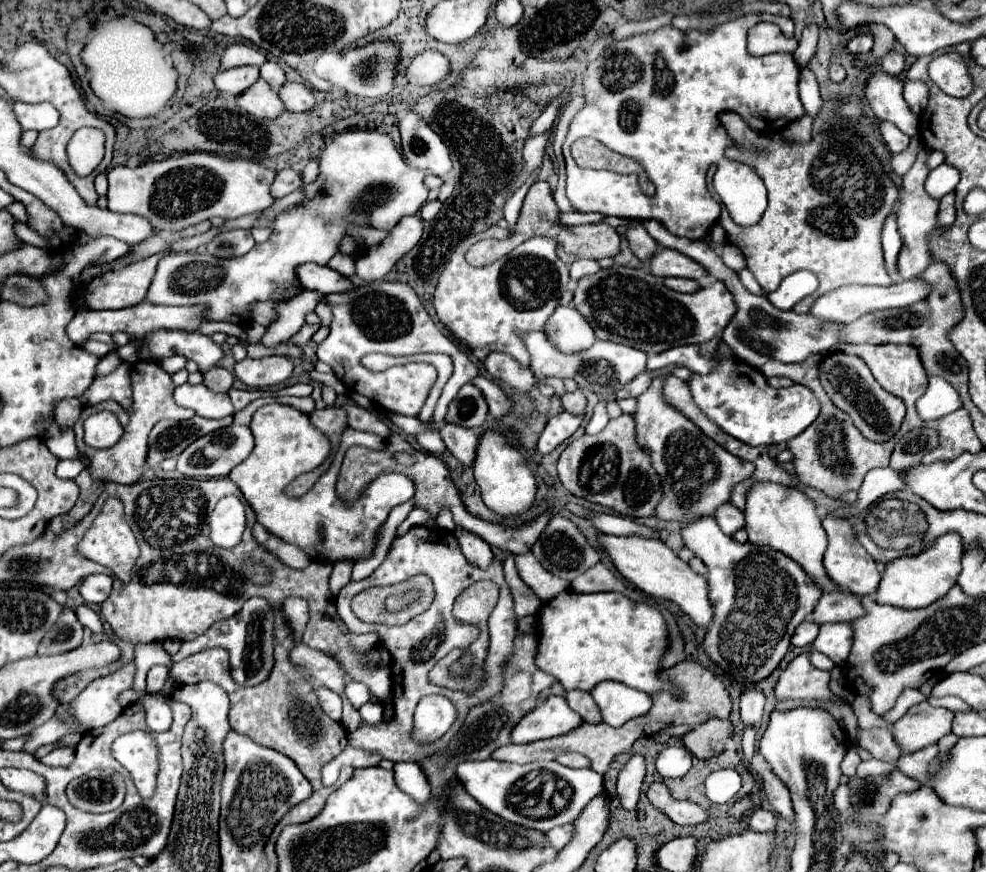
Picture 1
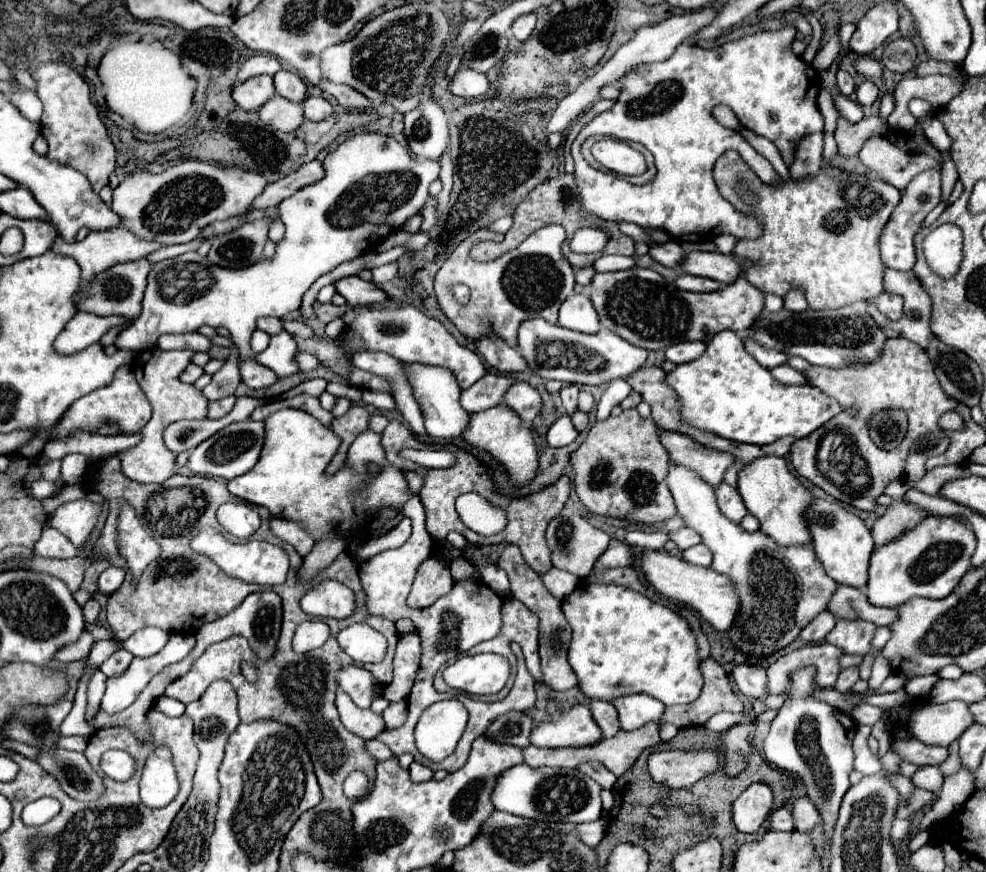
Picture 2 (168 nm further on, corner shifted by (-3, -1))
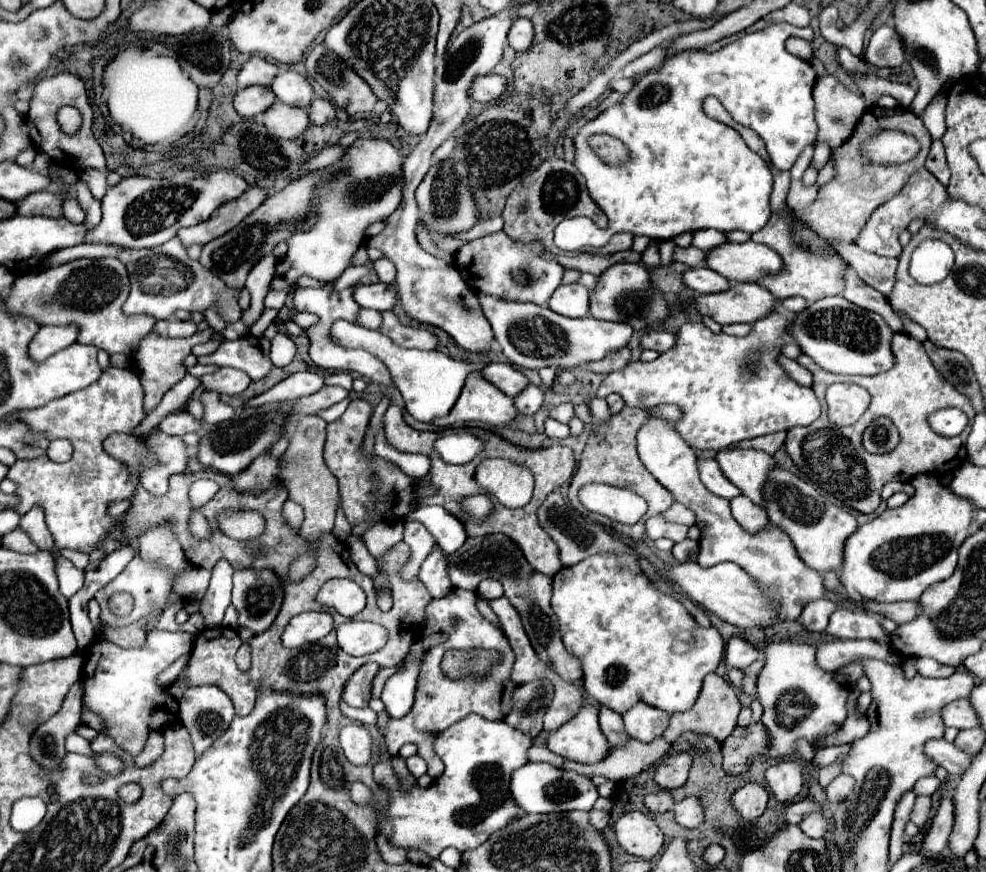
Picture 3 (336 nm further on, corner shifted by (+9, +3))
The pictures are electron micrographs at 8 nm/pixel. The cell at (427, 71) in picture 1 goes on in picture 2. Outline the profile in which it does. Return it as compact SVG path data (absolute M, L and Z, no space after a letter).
M458 70L452 80L448 82L446 90L462 96L462 98L478 98L488 92L488 80L484 74L478 74L476 70Z

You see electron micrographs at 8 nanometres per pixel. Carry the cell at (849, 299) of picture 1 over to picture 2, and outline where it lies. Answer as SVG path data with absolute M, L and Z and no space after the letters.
M882 292L880 296L866 300L866 304L874 304L884 316L888 316L890 320L898 320L902 316L902 304L904 298L898 294L890 294L890 292Z

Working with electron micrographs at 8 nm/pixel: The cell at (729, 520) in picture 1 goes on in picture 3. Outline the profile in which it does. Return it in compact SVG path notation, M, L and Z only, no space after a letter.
M698 458L698 470L700 470L702 484L710 492L714 492L716 496L732 500L732 498L742 494L742 492L738 492L738 488L730 480L724 478L724 474L722 474L722 470L714 458Z

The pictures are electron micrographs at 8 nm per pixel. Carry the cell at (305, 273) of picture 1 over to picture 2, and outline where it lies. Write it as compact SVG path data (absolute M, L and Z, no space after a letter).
M358 276L340 278L334 282L334 288L348 300L350 306L370 306L386 298L386 294L374 282L366 282Z

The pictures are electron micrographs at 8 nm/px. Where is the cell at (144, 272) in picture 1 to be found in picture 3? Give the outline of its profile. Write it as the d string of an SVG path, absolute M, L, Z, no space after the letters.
M80 258L58 268L48 268L38 274L18 276L10 286L10 292L2 296L2 302L10 314L26 316L38 326L78 326L78 342L94 344L96 348L106 350L108 354L128 354L132 356L138 348L138 342L152 332L156 318L147 314L126 316L122 304L130 292L130 282L126 266L118 258Z

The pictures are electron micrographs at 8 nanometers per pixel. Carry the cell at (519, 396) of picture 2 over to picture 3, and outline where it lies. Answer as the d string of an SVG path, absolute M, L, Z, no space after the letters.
M528 384L526 390L522 390L522 392L518 394L518 398L514 398L514 406L516 406L516 410L522 412L522 414L536 414L536 412L540 410L542 402L544 402L544 392L542 392L542 388L532 386L532 384Z

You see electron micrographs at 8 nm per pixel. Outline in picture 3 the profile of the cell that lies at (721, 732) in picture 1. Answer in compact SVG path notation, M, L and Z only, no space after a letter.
M762 722L750 724L746 728L736 726L734 732L724 740L724 770L728 774L742 774L750 768L758 754L766 754L770 748L770 734Z

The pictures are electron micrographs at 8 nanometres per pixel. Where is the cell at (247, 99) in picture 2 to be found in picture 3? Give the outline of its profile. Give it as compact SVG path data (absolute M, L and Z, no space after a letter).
M250 86L240 90L234 98L234 108L242 118L254 118L266 112L276 102L276 96L266 86Z

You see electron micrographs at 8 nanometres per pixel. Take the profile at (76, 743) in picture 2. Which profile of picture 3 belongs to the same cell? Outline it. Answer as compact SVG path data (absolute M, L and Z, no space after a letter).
M78 734L68 736L68 752L78 752L78 754L90 754L90 742Z

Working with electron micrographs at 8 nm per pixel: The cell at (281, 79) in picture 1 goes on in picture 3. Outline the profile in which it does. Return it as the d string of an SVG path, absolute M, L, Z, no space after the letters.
M292 70L280 72L272 82L272 90L280 102L288 106L298 106L304 110L314 100L314 90L310 82L302 74L292 72Z

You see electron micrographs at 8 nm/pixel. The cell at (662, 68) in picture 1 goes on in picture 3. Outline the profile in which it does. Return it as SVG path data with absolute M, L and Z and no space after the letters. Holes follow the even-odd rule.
M780 22L766 26L764 30L746 34L736 42L724 46L718 52L682 52L666 60L658 72L648 72L638 78L636 86L624 96L622 104L608 108L598 118L580 128L574 146L576 146L576 168L584 174L590 196L606 212L610 232L632 232L636 236L650 236L654 240L672 240L678 234L716 228L716 230L744 230L758 232L770 218L770 192L772 192L772 174L768 164L754 154L742 136L724 124L718 124L712 118L706 118L702 104L706 96L716 96L724 108L736 118L738 124L754 128L760 138L766 142L770 160L780 170L790 170L800 156L800 152L814 142L816 122L814 122L814 100L812 88L816 82L816 70L810 62L792 56L784 42L790 36L814 38L810 26L796 28L792 24ZM594 134L610 134L626 144L630 156L622 164L607 164L596 152L590 150L588 138Z

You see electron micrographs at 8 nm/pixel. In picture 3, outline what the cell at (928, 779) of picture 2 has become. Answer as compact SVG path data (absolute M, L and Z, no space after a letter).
M928 776L928 778L920 778L914 786L914 794L916 796L932 796L938 788L940 788L940 780L936 776Z

